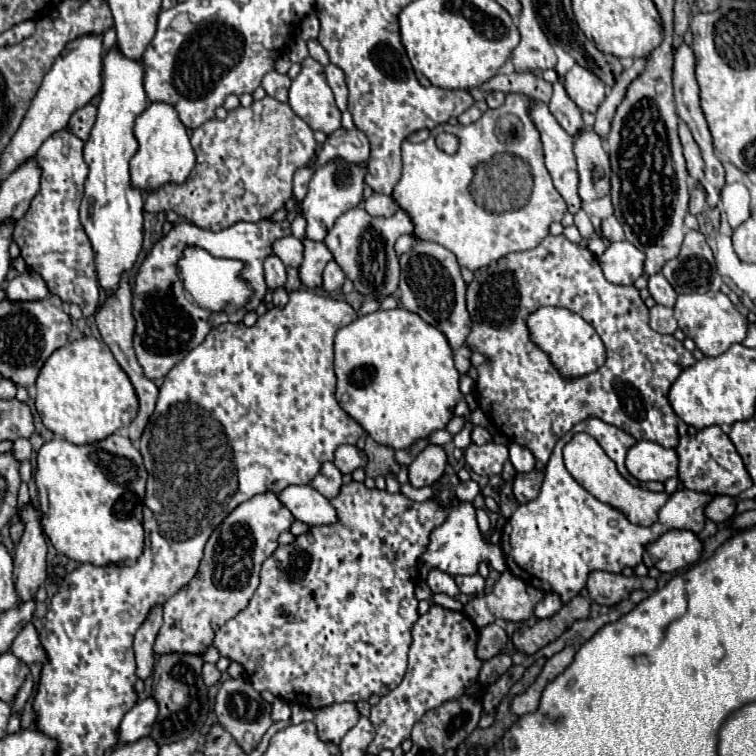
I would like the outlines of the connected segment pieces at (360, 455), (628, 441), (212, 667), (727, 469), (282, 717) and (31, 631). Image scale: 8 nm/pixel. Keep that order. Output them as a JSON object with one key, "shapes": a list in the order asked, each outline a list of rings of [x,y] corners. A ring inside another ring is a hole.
{"shapes":[[[[341,445],[335,451],[333,463],[341,473],[353,473],[355,469],[363,469],[367,465],[367,455],[355,445]]],[[[589,417],[589,419],[581,421],[579,425],[572,428],[571,432],[573,434],[589,433],[591,437],[595,437],[601,443],[601,447],[605,449],[605,453],[615,461],[619,473],[625,475],[625,479],[629,479],[631,485],[639,485],[639,481],[625,469],[625,455],[637,443],[629,433],[625,433],[623,429],[619,429],[615,425],[609,425],[601,419],[597,419],[597,417]]],[[[205,663],[205,667],[203,667],[203,679],[205,679],[207,686],[215,685],[221,679],[221,671],[217,669],[215,663]]],[[[707,427],[697,431],[695,435],[681,437],[677,445],[677,455],[679,455],[679,479],[691,491],[737,497],[753,485],[739,453],[735,451],[731,439],[721,427]]],[[[283,699],[273,701],[273,719],[275,721],[289,721],[291,719],[291,705]]],[[[27,623],[21,629],[21,633],[17,635],[17,639],[11,645],[11,651],[28,666],[36,662],[45,664],[47,661],[47,655],[39,641],[39,633],[33,623]]]]}

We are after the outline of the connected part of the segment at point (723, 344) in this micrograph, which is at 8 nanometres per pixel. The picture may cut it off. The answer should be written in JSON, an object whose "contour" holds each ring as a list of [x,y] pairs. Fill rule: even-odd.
{"contour":[[[721,291],[679,295],[675,303],[675,317],[679,321],[679,329],[687,333],[707,357],[717,357],[725,353],[733,343],[741,343],[747,333],[747,319],[733,307],[729,297]]]}

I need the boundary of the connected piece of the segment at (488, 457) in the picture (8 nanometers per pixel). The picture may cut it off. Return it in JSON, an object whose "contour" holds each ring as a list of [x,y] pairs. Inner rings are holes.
{"contour":[[[489,441],[485,445],[469,445],[465,449],[465,461],[477,475],[501,475],[503,463],[509,459],[509,447],[503,443]]]}

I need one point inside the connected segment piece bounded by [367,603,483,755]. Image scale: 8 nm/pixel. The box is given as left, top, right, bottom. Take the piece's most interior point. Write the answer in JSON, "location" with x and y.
{"location":[442,663]}

